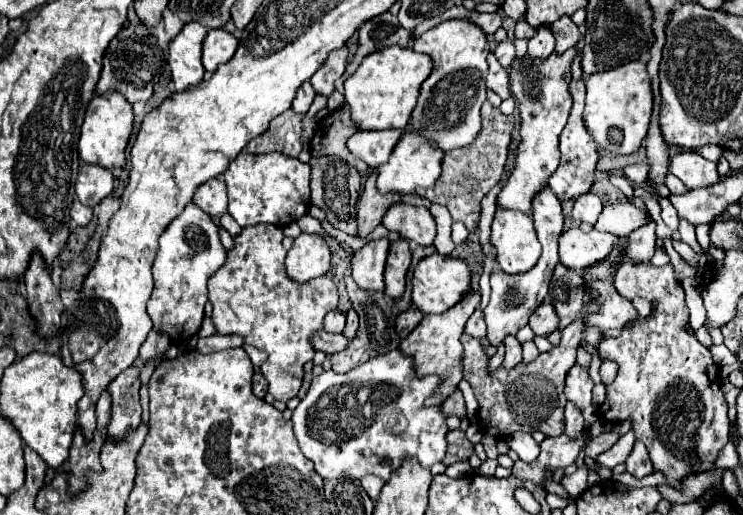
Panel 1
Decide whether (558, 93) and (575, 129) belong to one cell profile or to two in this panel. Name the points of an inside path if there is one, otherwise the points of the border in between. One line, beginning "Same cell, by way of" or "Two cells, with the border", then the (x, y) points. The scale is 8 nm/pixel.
Two cells, with the border (548, 186), (548, 179), (558, 168), (560, 162), (559, 138), (566, 126), (570, 109), (572, 108), (573, 101), (569, 92), (569, 84), (572, 78)

